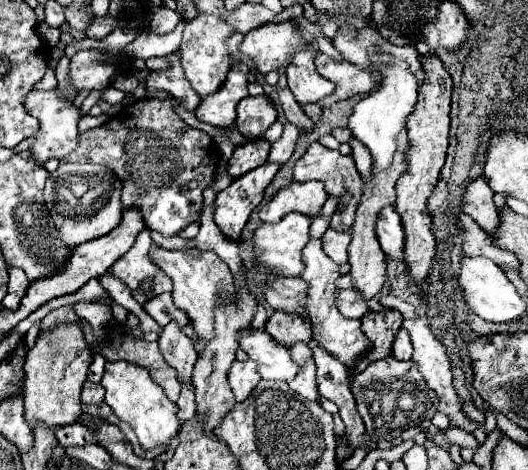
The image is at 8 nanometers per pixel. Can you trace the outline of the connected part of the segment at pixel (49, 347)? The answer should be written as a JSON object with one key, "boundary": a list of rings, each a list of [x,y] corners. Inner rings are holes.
{"boundary":[[[64,322],[56,324],[48,332],[40,332],[34,348],[28,350],[24,372],[24,408],[26,418],[32,424],[34,420],[46,422],[52,430],[56,426],[72,424],[82,414],[80,392],[86,380],[88,366],[92,364],[92,350],[82,332],[82,322]]]}

